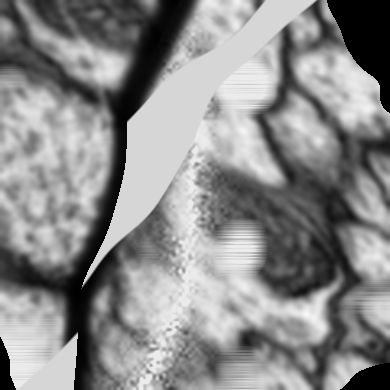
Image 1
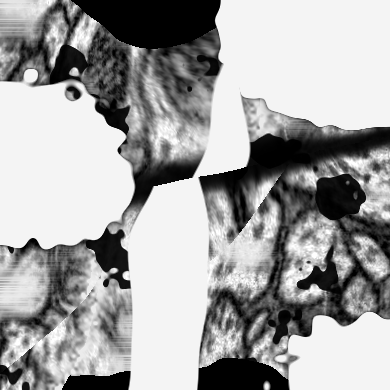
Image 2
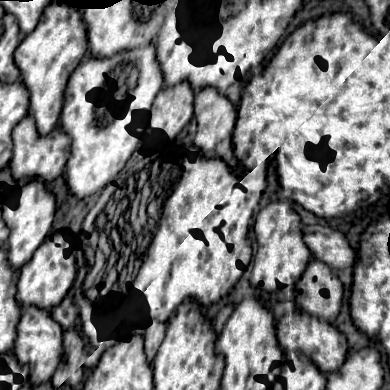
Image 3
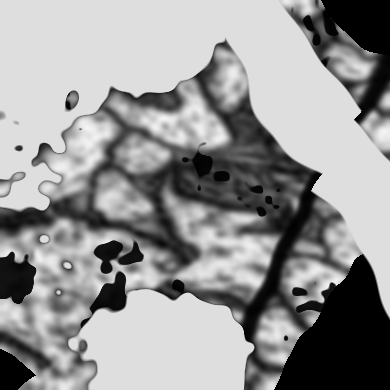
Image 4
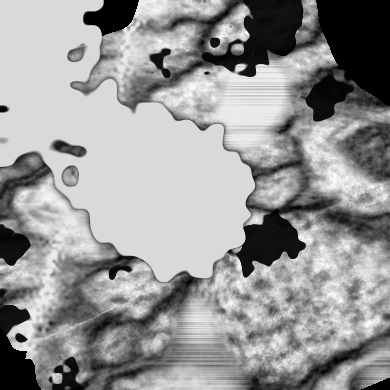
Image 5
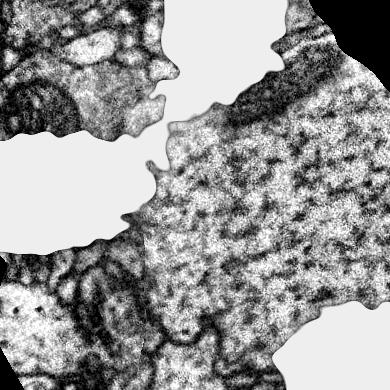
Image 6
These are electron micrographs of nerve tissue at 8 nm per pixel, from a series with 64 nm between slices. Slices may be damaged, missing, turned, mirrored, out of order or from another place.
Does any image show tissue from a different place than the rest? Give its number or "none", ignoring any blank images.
6

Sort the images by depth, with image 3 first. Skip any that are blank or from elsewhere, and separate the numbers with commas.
3, 4, 1, 5, 2

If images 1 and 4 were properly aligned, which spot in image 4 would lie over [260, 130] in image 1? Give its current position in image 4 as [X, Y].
[210, 105]

